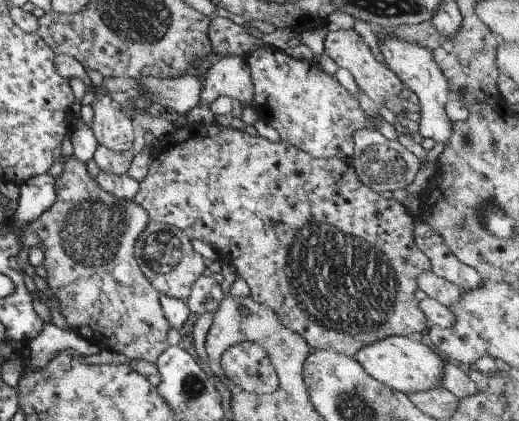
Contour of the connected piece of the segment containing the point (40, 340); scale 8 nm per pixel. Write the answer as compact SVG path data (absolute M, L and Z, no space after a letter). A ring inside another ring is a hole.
M43 323L40 332L28 342L29 367L43 367L58 351L72 349L79 356L98 354L100 348L94 342L88 342L74 331L63 331L52 323Z

